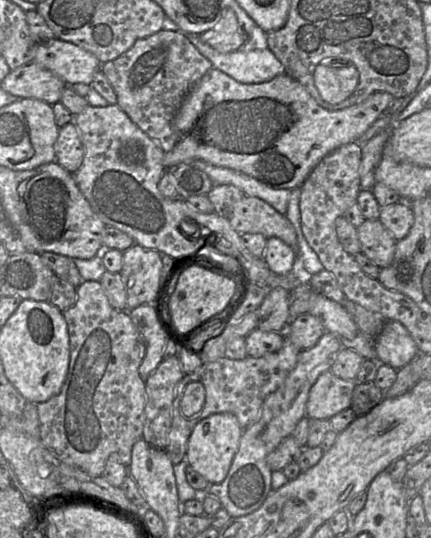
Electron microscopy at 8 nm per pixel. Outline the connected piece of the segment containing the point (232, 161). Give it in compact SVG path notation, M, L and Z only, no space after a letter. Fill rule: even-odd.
M211 68L206 74L191 88L185 96L179 110L174 118L174 127L178 134L178 142L174 148L166 152L163 157L163 165L166 168L178 163L190 163L195 160L203 160L212 165L225 167L251 176L274 189L294 189L300 188L308 175L318 165L318 163L329 153L350 142L358 142L359 138L367 129L379 118L381 113L395 100L387 92L375 92L361 103L347 107L338 111L328 111L320 107L308 90L297 80L287 74L274 77L265 83L244 84L240 83L224 72L216 68Z

